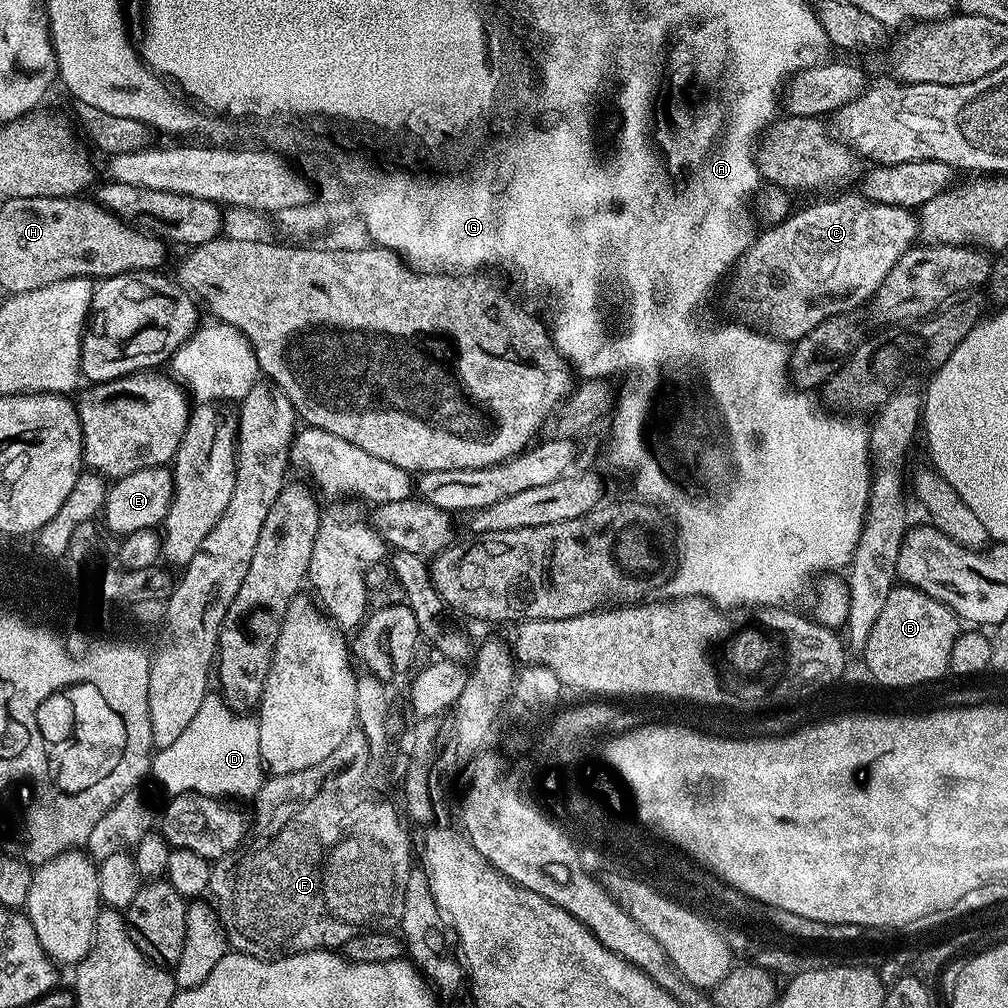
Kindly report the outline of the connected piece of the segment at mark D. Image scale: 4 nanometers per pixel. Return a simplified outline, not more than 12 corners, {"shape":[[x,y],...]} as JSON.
{"shape":[[210,692],[153,755],[171,797],[248,798],[266,777],[255,717]]}

